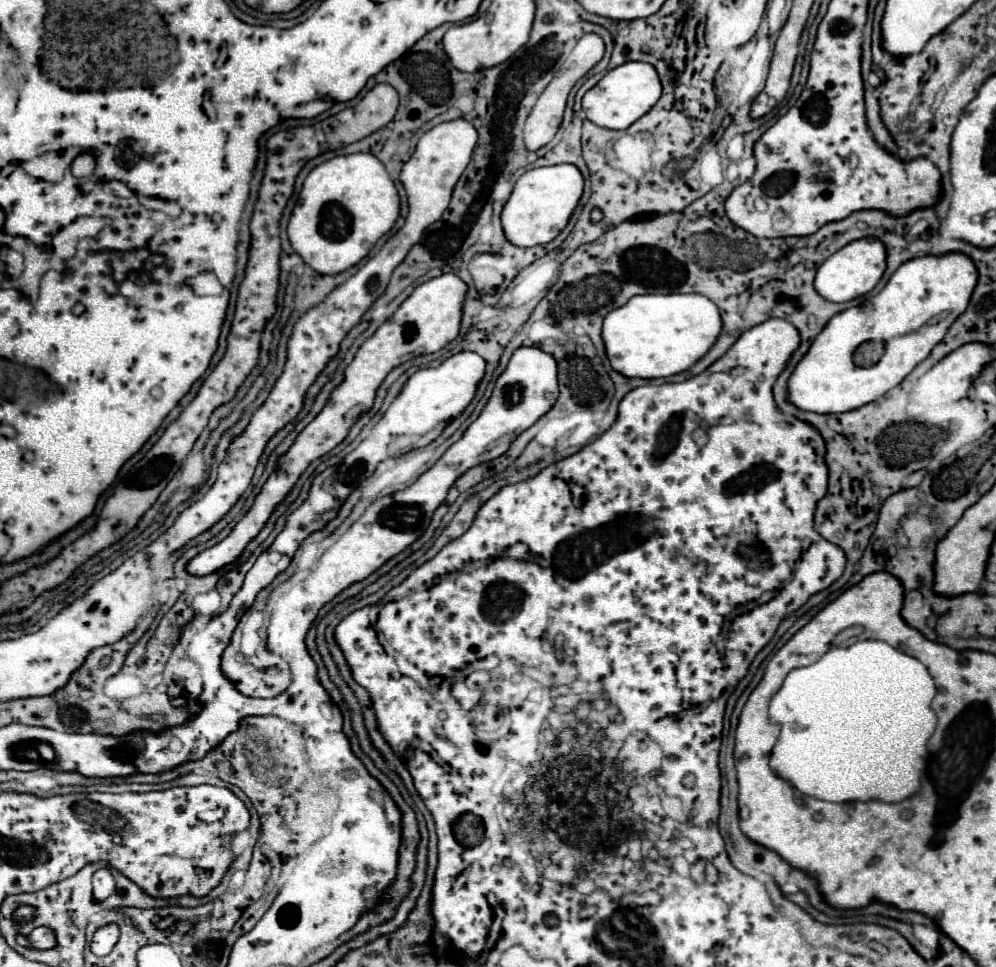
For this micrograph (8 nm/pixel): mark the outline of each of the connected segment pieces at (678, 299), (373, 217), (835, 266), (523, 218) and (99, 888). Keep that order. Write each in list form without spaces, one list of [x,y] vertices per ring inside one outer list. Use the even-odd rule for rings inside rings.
[[[645,294],[609,312],[603,340],[611,366],[629,378],[667,378],[689,370],[721,334],[719,308],[703,294]]]
[[[369,154],[335,156],[315,166],[303,182],[287,234],[293,250],[319,274],[339,274],[363,260],[399,218],[399,196],[385,166]]]
[[[859,238],[829,256],[817,270],[815,290],[831,302],[849,302],[875,288],[885,272],[885,246],[877,238]]]
[[[555,164],[527,170],[515,184],[511,198],[503,206],[501,224],[505,236],[515,246],[539,246],[551,242],[569,222],[583,194],[583,176],[573,164]]]
[[[105,868],[97,870],[93,876],[93,900],[101,902],[101,900],[109,898],[113,894],[113,888],[115,888],[115,880],[113,880],[111,872]]]

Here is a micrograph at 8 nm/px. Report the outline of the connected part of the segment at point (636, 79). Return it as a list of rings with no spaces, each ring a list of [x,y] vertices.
[[[625,62],[607,72],[591,90],[583,96],[583,110],[587,118],[603,128],[625,130],[643,114],[647,114],[661,96],[661,82],[657,70],[647,62]]]

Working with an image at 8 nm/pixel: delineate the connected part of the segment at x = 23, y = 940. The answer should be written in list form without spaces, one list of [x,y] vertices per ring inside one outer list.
[[[37,926],[33,928],[27,936],[19,934],[17,936],[17,942],[21,946],[27,946],[27,948],[33,948],[33,950],[49,950],[49,948],[55,948],[57,946],[57,940],[55,940],[55,932],[47,926]]]

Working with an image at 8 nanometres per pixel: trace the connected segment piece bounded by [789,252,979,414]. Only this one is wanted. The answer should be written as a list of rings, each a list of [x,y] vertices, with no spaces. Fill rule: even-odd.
[[[963,252],[907,260],[877,296],[829,320],[791,374],[789,400],[807,412],[839,414],[881,398],[887,390],[901,384],[929,356],[933,346],[943,340],[957,316],[965,312],[977,280],[979,272]],[[867,340],[883,340],[885,354],[877,364],[863,368],[853,362],[853,352]]]

